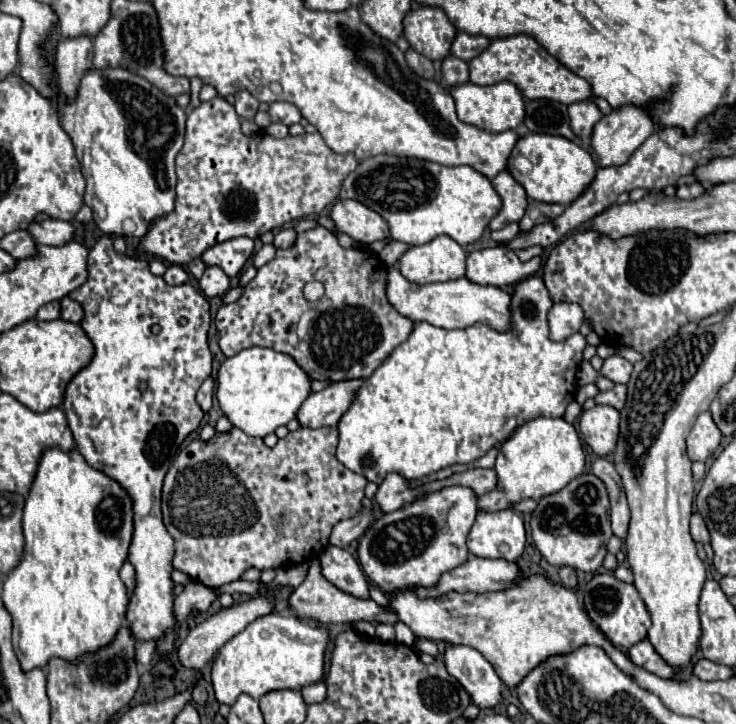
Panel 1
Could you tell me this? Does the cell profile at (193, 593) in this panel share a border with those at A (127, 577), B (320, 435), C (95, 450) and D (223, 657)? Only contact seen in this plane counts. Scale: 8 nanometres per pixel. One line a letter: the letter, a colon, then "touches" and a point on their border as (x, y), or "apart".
A: apart
B: touches (203, 584)
C: touches (173, 614)
D: apart

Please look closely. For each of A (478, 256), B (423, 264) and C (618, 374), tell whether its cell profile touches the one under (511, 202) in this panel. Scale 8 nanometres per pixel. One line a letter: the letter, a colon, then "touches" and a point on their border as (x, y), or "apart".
A: apart
B: apart
C: apart

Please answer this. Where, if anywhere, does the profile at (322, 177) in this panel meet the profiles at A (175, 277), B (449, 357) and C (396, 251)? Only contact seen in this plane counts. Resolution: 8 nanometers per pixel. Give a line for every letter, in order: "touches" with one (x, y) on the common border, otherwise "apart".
A: touches (176, 264)
B: apart
C: apart

